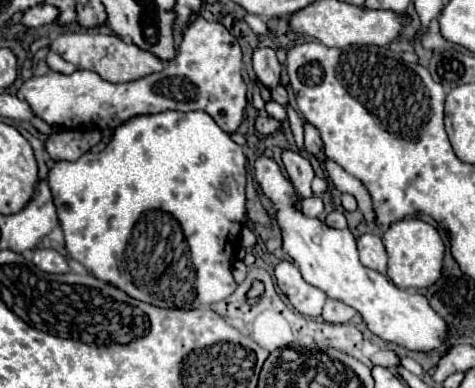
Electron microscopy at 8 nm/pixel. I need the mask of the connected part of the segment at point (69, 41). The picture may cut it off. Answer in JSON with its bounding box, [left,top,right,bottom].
[46,33,164,83]

